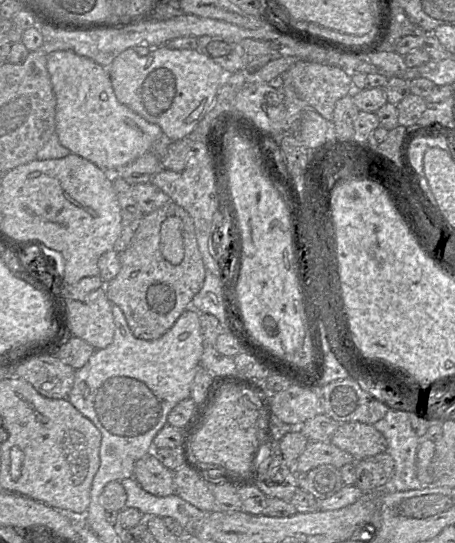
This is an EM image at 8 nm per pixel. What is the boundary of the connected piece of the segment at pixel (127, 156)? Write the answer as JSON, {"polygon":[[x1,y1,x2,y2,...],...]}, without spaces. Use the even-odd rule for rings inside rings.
{"polygon":[[58,50,47,55,47,70,56,98,55,133,61,145,71,153,89,160,100,169,114,172,147,153,155,141,163,139,163,132,158,125,148,122,119,102,112,87,108,68,73,51]]}

